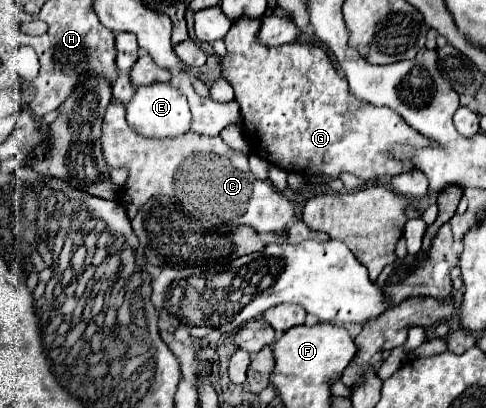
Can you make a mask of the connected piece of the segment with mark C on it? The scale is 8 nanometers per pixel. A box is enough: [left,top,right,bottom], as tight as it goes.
[101,103,297,233]

